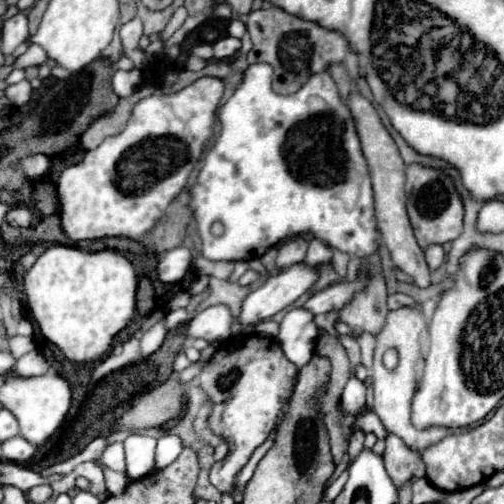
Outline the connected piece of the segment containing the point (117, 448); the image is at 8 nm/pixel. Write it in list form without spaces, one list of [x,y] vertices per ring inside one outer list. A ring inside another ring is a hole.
[[[111,443],[103,455],[101,455],[103,465],[115,471],[125,471],[125,455],[123,455],[123,443]]]

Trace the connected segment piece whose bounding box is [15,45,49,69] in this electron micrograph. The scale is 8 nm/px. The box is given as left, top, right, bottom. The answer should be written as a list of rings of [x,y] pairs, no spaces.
[[[31,45],[21,57],[17,57],[17,61],[15,61],[15,65],[17,67],[31,67],[31,65],[43,65],[43,63],[47,63],[49,61],[49,57],[47,57],[47,53],[41,49],[41,47],[37,47],[37,45]]]

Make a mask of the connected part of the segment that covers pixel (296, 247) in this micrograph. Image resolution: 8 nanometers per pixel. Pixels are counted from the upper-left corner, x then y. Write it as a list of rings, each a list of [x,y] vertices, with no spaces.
[[[295,237],[293,241],[287,241],[287,243],[279,249],[275,265],[277,265],[279,269],[287,269],[287,267],[291,267],[291,265],[301,263],[301,261],[305,259],[307,247],[309,247],[309,243],[307,243],[307,239],[303,239],[303,237]]]

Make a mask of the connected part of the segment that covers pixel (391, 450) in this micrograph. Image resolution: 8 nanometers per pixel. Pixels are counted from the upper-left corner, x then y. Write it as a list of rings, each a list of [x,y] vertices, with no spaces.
[[[387,433],[385,445],[387,445],[385,453],[383,453],[385,469],[397,487],[401,487],[405,481],[409,481],[413,477],[425,477],[423,459],[419,457],[417,451],[409,449],[403,443],[403,439],[395,437],[393,433]]]

